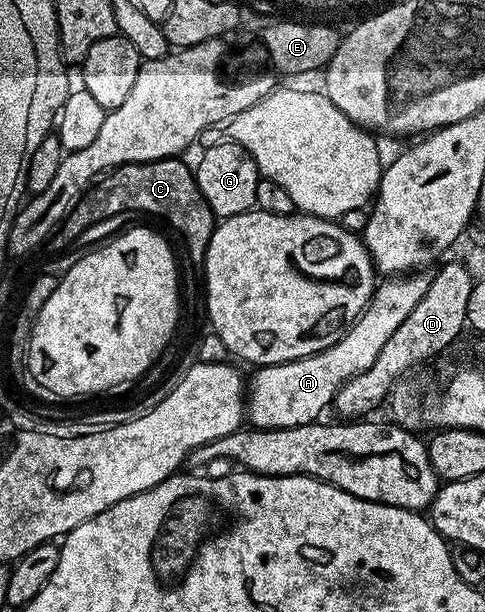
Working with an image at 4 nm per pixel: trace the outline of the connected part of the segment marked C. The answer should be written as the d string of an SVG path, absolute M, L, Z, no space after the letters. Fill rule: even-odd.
M173 157L155 159L149 163L123 163L99 176L76 200L64 220L48 234L47 250L60 251L68 246L71 248L78 236L90 229L90 225L98 225L98 221L106 221L106 217L114 217L127 211L145 211L148 215L165 219L184 238L189 257L196 265L203 264L204 254L208 252L218 220L210 205L206 205L206 197L202 197L198 189L193 168L189 164L187 167L182 160L183 158Z

